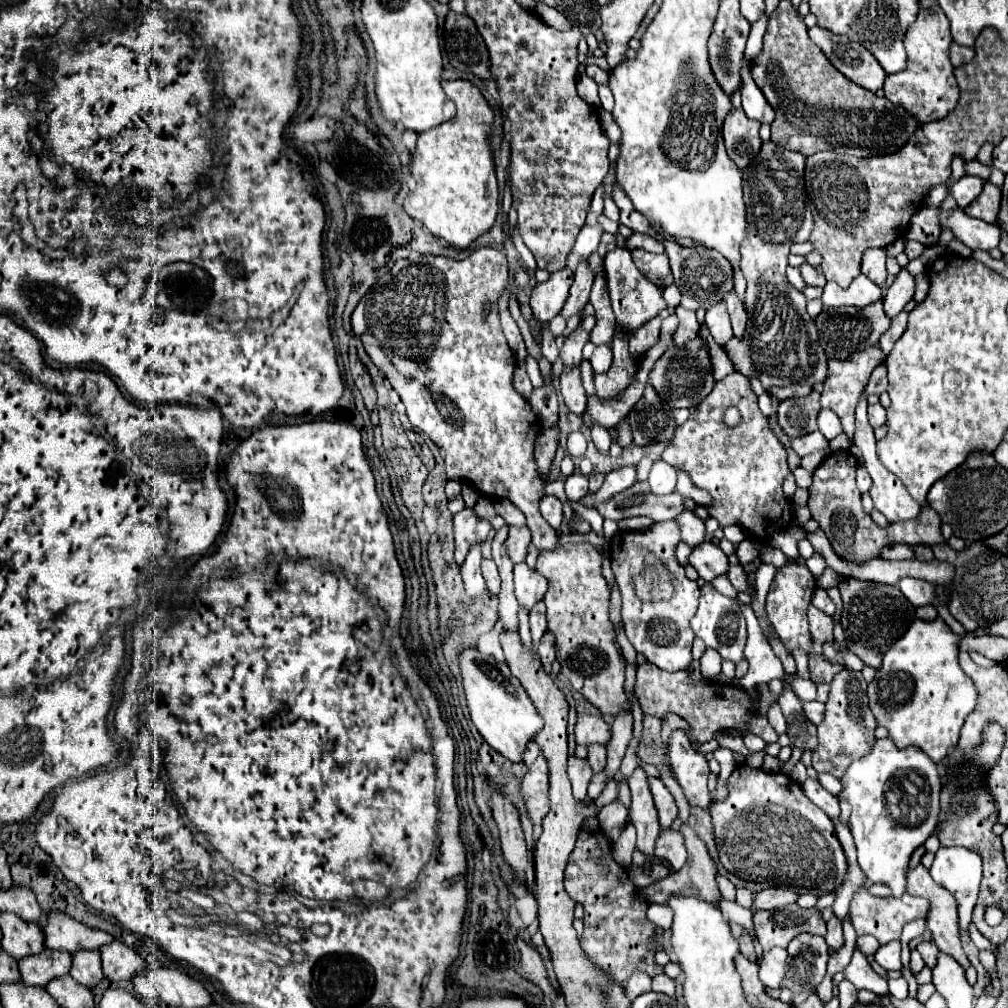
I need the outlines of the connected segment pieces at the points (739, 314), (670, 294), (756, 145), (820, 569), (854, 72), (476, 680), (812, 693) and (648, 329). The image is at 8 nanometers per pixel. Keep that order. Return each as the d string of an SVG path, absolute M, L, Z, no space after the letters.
M728 293L724 297L724 303L730 311L730 321L732 321L732 329L734 329L734 337L744 337L744 329L746 329L746 323L748 323L748 315L742 307L742 303L738 301L736 293Z
M670 285L664 289L664 299L670 309L676 309L680 305L680 291L676 289L676 285Z
M738 107L732 109L724 119L724 143L730 159L744 169L760 151L760 123L746 117L746 113Z
M818 553L806 560L806 566L815 577L820 577L827 567L825 559Z
M818 25L812 27L808 33L810 39L830 59L830 63L850 81L858 83L868 91L878 91L882 87L886 73L864 45L852 41L850 37L824 31Z
M464 649L460 667L472 723L492 749L502 753L506 759L520 763L528 743L532 743L536 733L540 733L540 729L544 727L544 721L536 713L532 699L528 697L520 681L510 673L508 665L496 661L494 657L482 655L476 649Z
M792 677L792 689L796 695L800 695L802 701L814 701L816 699L816 687L810 679L802 679L802 677Z
M654 317L646 321L642 327L630 331L630 353L632 357L638 357L650 349L650 345L656 345L656 339L660 335L662 317Z

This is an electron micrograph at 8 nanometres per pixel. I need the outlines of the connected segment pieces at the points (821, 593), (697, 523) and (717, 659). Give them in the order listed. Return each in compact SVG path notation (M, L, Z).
M816 589L816 593L814 593L814 599L812 599L812 605L814 607L818 607L820 611L824 611L824 613L828 613L828 615L834 615L834 601L828 597L828 593L824 591L824 589Z
M684 511L676 517L678 525L680 525L680 533L682 533L682 541L688 543L690 547L696 547L704 541L706 537L706 525L700 517L696 517L692 511Z
M706 649L706 653L702 655L700 659L700 671L706 679L712 679L716 675L720 675L720 663L722 663L722 657L716 649Z

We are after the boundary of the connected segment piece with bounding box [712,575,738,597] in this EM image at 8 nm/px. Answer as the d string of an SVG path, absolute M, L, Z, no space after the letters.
M726 575L716 577L716 579L712 581L712 585L714 585L722 595L728 595L728 597L736 597L736 595L738 595L738 591L732 587L732 583L728 581L728 577L726 577Z

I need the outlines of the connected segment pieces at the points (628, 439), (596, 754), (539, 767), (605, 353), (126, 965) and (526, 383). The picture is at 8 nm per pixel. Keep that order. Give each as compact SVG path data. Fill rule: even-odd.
M622 419L618 425L616 425L616 443L620 447L628 447L632 445L632 431L630 431L630 425L626 423L626 419Z
M590 745L588 747L588 761L594 773L602 771L606 767L606 745Z
M542 755L534 761L532 769L522 779L522 795L524 795L524 801L526 801L528 815L532 817L532 821L536 825L540 825L542 819L546 817L548 809L550 809L550 801L548 801L548 763L544 761Z
M608 345L596 347L590 357L590 363L592 363L594 373L606 373L612 365L612 347L608 347Z
M118 939L100 947L100 955L104 975L114 983L130 981L138 971L142 971L144 965L144 959Z
M520 361L518 365L516 365L516 371L514 371L514 387L516 387L516 391L524 397L524 399L528 399L530 395L532 395L532 383L530 383L530 379L528 379L528 375L526 375L526 363L524 361Z

